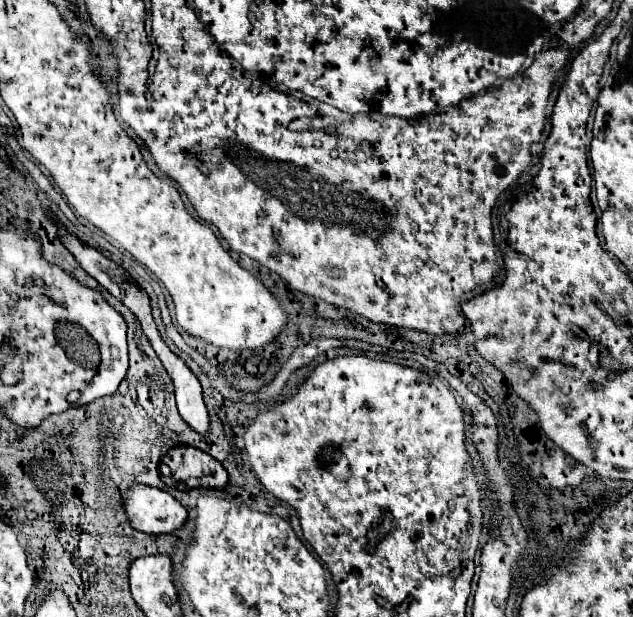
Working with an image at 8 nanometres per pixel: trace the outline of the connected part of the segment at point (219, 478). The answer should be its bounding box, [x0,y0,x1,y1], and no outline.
[160,447,226,489]

